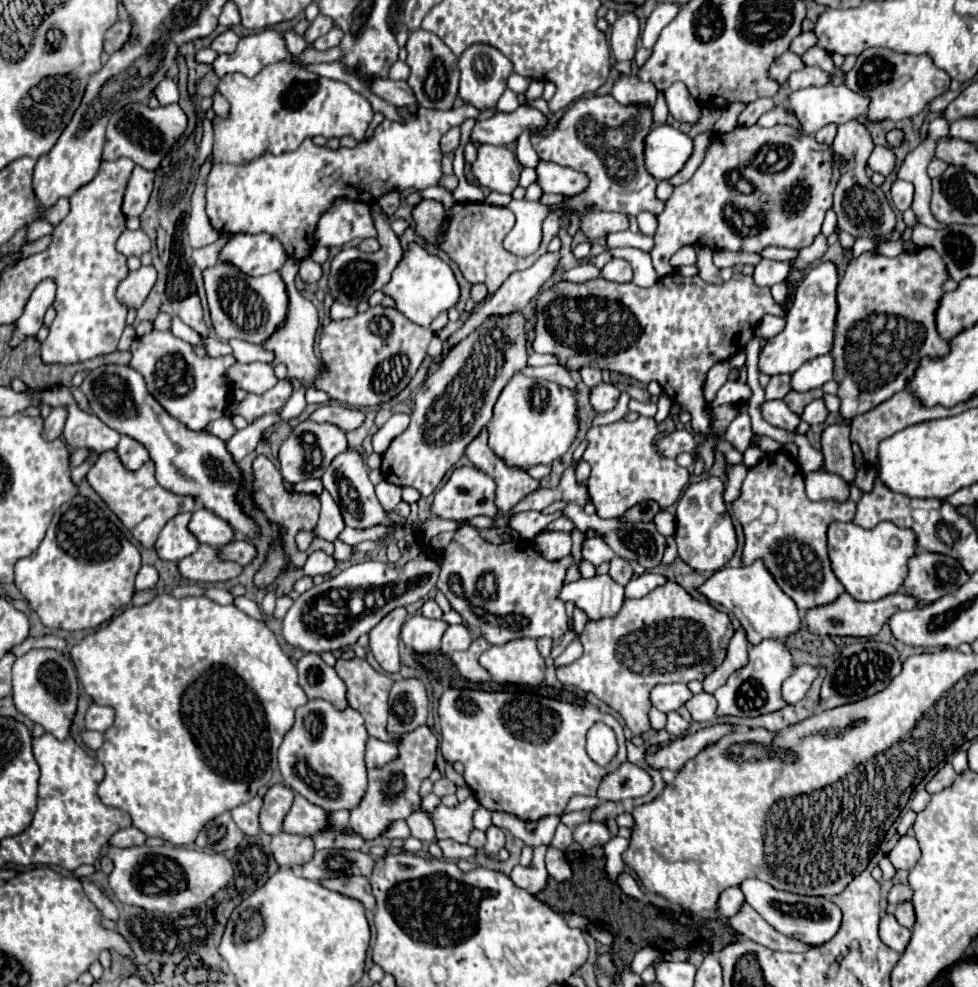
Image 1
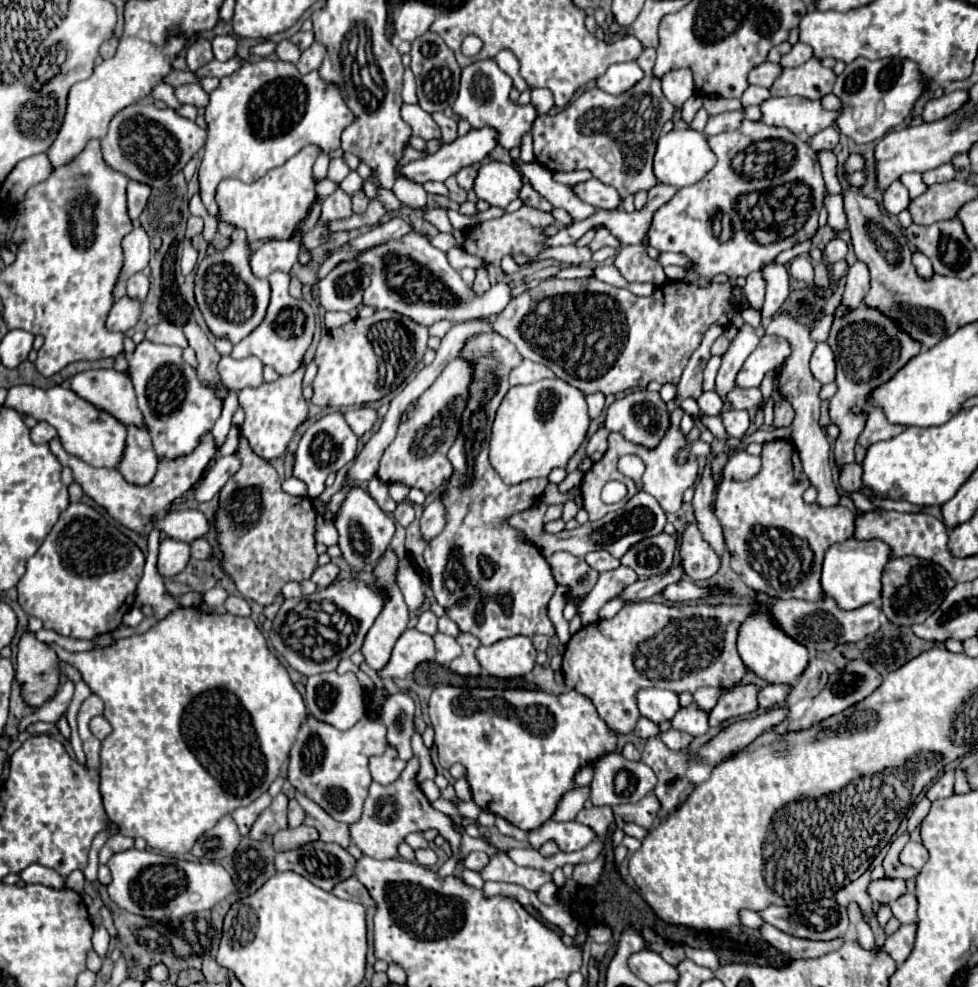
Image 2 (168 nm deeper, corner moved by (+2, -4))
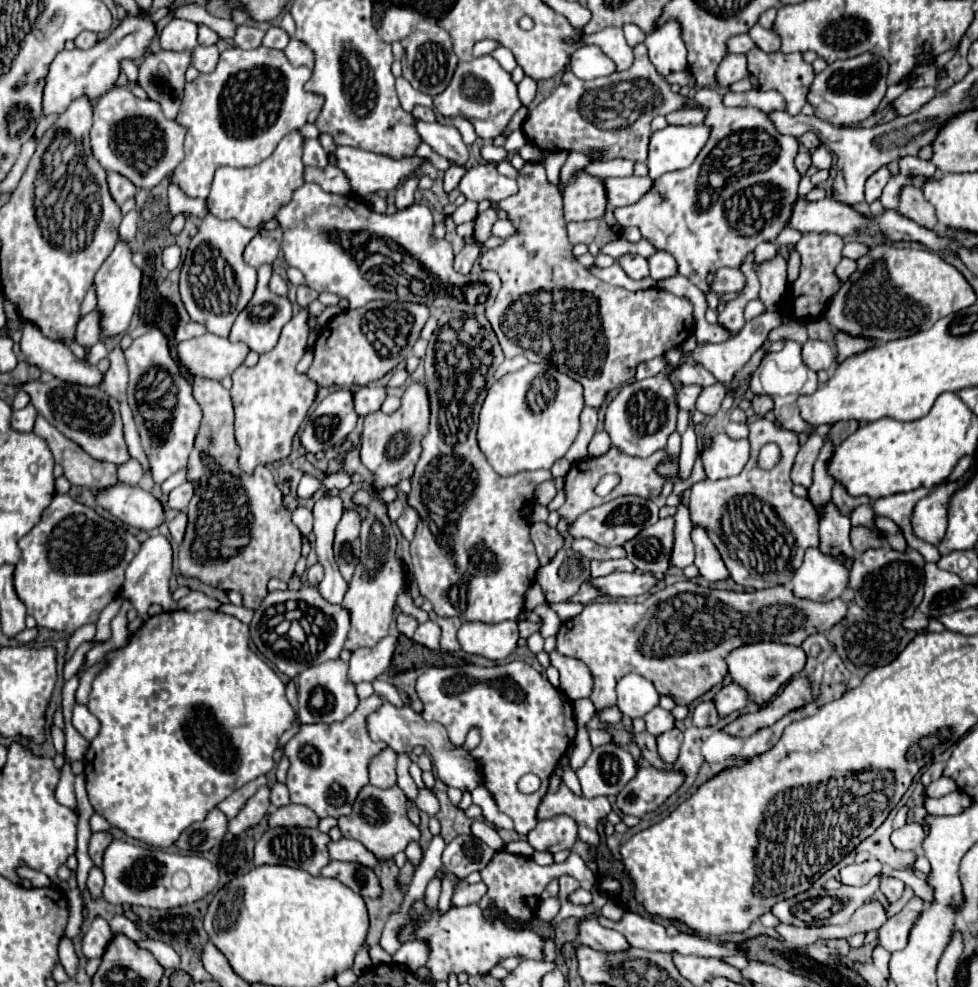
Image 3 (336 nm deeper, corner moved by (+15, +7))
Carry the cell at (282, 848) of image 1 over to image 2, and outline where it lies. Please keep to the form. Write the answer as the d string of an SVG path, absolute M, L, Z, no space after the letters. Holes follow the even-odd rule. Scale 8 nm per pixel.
M305 824L297 826L297 828L285 828L273 836L273 844L275 844L277 852L297 848L309 840L319 840L319 832L315 828L305 826Z

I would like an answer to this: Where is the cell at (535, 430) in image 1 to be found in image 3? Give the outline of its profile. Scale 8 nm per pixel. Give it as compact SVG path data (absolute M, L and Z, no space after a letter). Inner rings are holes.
M528 363L526 367L504 375L488 389L488 395L480 411L480 423L478 423L480 451L486 455L494 471L502 477L514 475L518 471L550 469L556 459L566 455L572 441L576 439L580 427L578 417L582 407L584 407L584 397L582 397L582 385L578 381L572 381L568 375L552 369L550 365Z

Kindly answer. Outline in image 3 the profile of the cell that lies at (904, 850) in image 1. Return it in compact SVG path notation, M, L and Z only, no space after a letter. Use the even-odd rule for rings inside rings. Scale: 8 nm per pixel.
M906 823L892 833L892 845L900 851L916 851L924 841L924 827L920 823Z

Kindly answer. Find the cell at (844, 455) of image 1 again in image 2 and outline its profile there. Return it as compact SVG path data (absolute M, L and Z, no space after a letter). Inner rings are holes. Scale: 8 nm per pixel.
M847 464L839 476L839 488L845 494L851 494L851 492L859 492L861 486L863 486L861 484L861 466L859 464Z

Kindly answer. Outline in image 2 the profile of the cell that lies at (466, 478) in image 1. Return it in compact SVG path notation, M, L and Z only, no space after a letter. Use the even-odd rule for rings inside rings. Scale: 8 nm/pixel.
M435 498L425 506L421 516L421 536L425 542L433 540L445 526L445 510L441 506L441 498Z

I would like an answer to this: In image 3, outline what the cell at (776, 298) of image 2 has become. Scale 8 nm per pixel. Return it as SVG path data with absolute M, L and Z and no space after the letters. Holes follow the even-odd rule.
M760 243L756 249L754 249L754 269L758 269L762 263L770 261L772 257L776 255L776 245L774 243Z

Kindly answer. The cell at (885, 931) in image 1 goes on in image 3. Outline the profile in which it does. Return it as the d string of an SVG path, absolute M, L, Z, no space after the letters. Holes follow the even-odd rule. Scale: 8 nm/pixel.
M912 897L908 901L908 905L894 917L890 917L880 933L878 933L878 943L888 949L890 953L892 951L898 951L898 949L904 949L906 941L908 941L908 933L910 933L910 927L912 927L912 921L916 921L916 917L920 915L920 909L924 907L924 901L920 897Z

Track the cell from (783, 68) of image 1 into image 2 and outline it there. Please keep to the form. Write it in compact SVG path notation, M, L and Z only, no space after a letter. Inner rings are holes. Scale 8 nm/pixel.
M765 62L765 64L759 64L757 68L753 68L749 72L749 84L757 84L757 86L763 86L763 88L771 88L773 80L779 74L781 74L781 66L779 64Z

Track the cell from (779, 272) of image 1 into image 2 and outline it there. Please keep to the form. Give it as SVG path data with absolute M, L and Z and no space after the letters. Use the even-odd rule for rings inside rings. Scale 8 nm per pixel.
M751 272L747 276L747 282L743 286L743 296L749 302L751 308L761 310L763 308L763 298L765 298L765 280L761 272Z

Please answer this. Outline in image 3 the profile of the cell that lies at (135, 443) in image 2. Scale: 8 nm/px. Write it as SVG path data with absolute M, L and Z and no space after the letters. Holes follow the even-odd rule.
M130 459L118 467L118 477L126 485L138 485L142 475L144 475L144 469L136 459Z

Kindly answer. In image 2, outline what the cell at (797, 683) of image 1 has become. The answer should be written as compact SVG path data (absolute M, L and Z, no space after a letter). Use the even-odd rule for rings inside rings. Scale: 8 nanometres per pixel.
M769 684L765 688L761 688L757 692L757 704L759 704L759 710L767 710L767 708L773 708L775 704L783 704L787 700L787 694L791 692L793 686L789 684Z

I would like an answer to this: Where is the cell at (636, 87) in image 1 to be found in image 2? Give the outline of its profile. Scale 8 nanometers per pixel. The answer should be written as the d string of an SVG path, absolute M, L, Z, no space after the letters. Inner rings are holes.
M621 62L607 68L603 76L595 80L597 88L607 94L623 94L643 78L643 70L635 62Z

